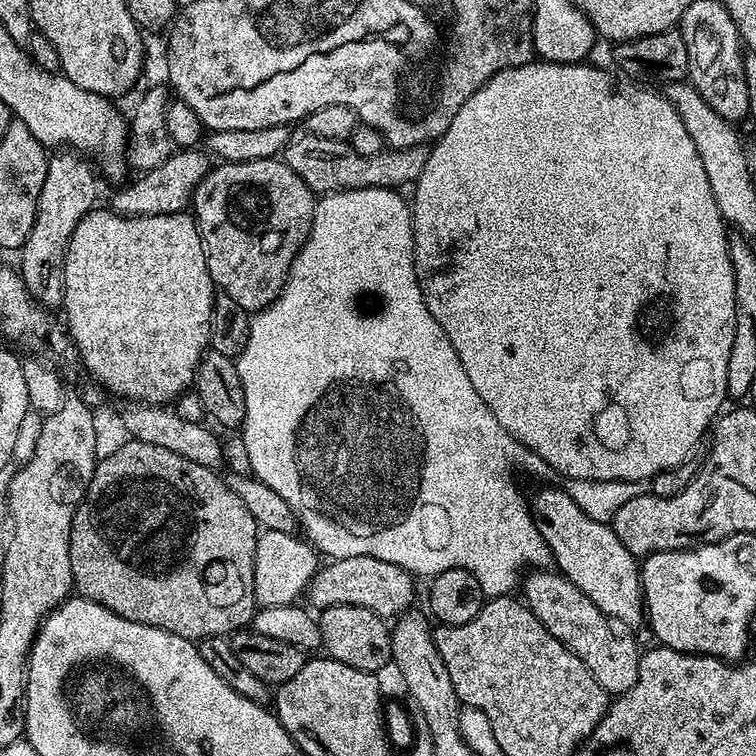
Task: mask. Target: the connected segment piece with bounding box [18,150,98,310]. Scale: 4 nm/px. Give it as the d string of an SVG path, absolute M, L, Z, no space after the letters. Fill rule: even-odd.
M60 150L49 159L46 182L42 182L42 194L38 198L34 226L24 247L18 252L18 271L24 279L24 285L37 304L45 310L59 309L64 303L64 259L78 222L82 222L84 215L97 207L96 176L98 177L97 169L75 151Z

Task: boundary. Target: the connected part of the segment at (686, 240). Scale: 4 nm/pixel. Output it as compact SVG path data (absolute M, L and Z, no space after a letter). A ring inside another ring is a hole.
M529 62L529 63L527 63L527 64L523 64L523 65L522 65L522 66L518 66L518 67L517 67L517 68L508 68L508 69L503 69L503 70L501 70L501 72L496 72L496 73L494 73L494 74L493 74L493 76L492 76L492 77L491 77L491 78L489 78L489 80L488 80L488 81L487 81L487 82L485 82L485 84L484 84L484 85L483 85L483 86L482 86L482 87L481 87L481 88L480 88L480 89L478 89L478 90L477 90L477 92L475 92L475 93L474 93L474 94L473 94L473 96L472 96L472 97L470 97L470 98L469 98L469 100L468 100L468 101L466 101L466 103L464 103L464 105L463 105L463 106L462 106L462 110L458 110L458 114L454 114L454 122L450 122L450 126L449 126L449 127L448 127L448 129L446 129L446 130L445 130L445 132L443 132L443 133L442 133L442 134L441 134L441 135L440 135L440 139L439 139L439 140L437 140L437 141L435 141L435 143L433 143L433 144L432 144L432 145L431 145L431 148L430 148L430 151L429 151L429 152L428 152L428 157L427 157L427 158L426 158L426 162L425 162L425 168L424 168L424 169L423 169L423 170L422 170L422 172L421 172L421 176L420 176L420 177L418 177L418 178L417 178L417 179L416 179L416 181L415 181L415 183L414 183L414 189L416 189L416 197L414 197L414 198L413 198L413 200L410 200L410 207L411 207L411 210L412 210L412 263L413 263L413 265L414 265L414 279L416 279L416 280L417 280L417 282L418 282L418 283L419 283L419 284L420 284L420 289L421 289L421 290L422 290L422 294L423 294L423 295L424 295L424 301L425 301L425 302L426 302L426 306L427 306L427 307L428 307L428 309L429 309L429 310L430 310L430 314L434 314L434 318L435 318L435 319L436 319L436 321L437 321L437 322L438 322L438 326L442 326L442 330L446 330L446 334L447 334L447 335L448 335L448 337L449 337L449 338L450 338L450 342L451 342L451 343L452 343L452 345L453 345L453 346L454 346L454 350L455 350L455 351L456 351L456 353L457 353L457 354L458 354L458 358L459 358L459 359L460 359L460 361L461 361L461 362L462 362L462 366L463 366L463 368L464 368L464 369L466 369L466 375L468 375L468 377L470 377L470 383L472 383L472 384L473 384L473 386L474 386L474 390L478 390L478 395L480 395L480 396L481 396L481 397L482 397L482 402L486 402L486 406L490 406L490 410L491 410L491 411L492 411L492 413L493 413L493 414L494 414L494 418L498 418L498 422L499 422L499 423L500 423L500 425L502 425L502 426L503 426L503 428L504 428L504 429L505 429L505 430L506 430L506 431L507 431L507 432L508 432L508 433L510 433L510 435L512 435L512 436L513 436L513 437L514 437L514 438L515 438L515 440L518 440L518 441L520 441L520 443L522 443L522 444L524 444L524 445L526 445L526 446L527 446L527 447L528 447L528 449L530 449L530 451L531 451L531 452L533 452L533 453L534 453L534 454L535 454L535 455L536 455L536 456L537 456L537 457L538 457L538 458L542 458L542 459L543 459L543 460L544 460L544 461L545 461L545 462L546 462L546 463L547 463L547 464L548 464L548 466L549 466L549 469L551 469L551 471L552 471L552 472L553 472L553 473L555 473L555 472L561 472L561 474L562 474L562 475L564 475L564 478L567 478L567 479L568 479L568 480L635 480L635 481L637 481L637 482L643 482L643 480L644 480L644 482L648 482L648 481L651 481L651 478L652 478L652 476L653 476L653 475L654 475L654 474L658 474L658 473L659 473L659 472L661 472L661 471L662 471L662 470L670 470L670 469L671 469L671 468L676 468L676 467L678 467L678 465L680 465L680 464L683 464L683 463L685 463L685 461L687 461L687 460L688 460L688 459L689 459L689 457L691 457L691 456L688 456L688 455L690 455L690 454L691 454L691 452L692 452L692 447L694 447L694 446L695 446L695 444L696 444L696 443L698 443L698 442L699 442L699 440L700 440L700 439L702 439L702 438L703 438L703 436L704 436L704 431L706 431L706 432L705 432L705 436L706 436L706 433L707 433L707 432L708 432L708 431L709 431L709 429L711 429L711 428L712 428L712 427L713 427L713 424L714 424L714 421L715 421L715 420L716 420L716 419L717 419L717 417L719 417L719 416L720 416L720 415L721 415L721 412L722 412L722 409L723 409L723 408L724 408L724 407L725 407L725 405L724 405L724 406L723 406L723 404L724 404L724 400L725 400L725 401L726 401L726 397L727 397L727 396L728 396L728 392L727 392L727 364L728 364L728 363L729 363L729 362L730 362L730 350L731 350L731 343L732 343L732 341L733 341L733 339L734 339L734 269L733 269L733 267L732 267L732 266L731 266L731 260L730 260L730 250L729 250L729 249L728 249L728 242L729 242L729 239L730 239L730 232L727 232L727 230L728 230L728 231L729 231L729 229L728 229L728 228L727 228L727 227L726 227L726 221L725 221L725 218L724 218L724 216L723 216L723 214L722 214L722 213L721 213L721 212L720 212L720 210L719 210L719 208L718 208L718 202L716 202L716 201L715 201L715 198L714 198L714 194L712 194L712 193L711 193L711 188L710 188L710 181L709 181L709 179L708 179L708 178L706 178L706 173L705 173L705 169L704 169L704 166L702 166L702 161L701 161L701 159L700 159L700 158L699 158L699 156L698 156L698 152L697 152L697 151L696 151L696 150L695 150L695 146L694 146L694 141L693 141L693 139L692 139L692 138L690 138L690 134L688 134L688 133L687 133L687 132L686 132L686 127L685 127L685 126L684 126L684 125L683 125L683 124L682 124L682 118L680 118L680 117L679 117L679 114L678 114L678 112L677 112L677 110L675 110L675 108L674 108L674 106L673 106L673 105L672 105L672 104L671 104L671 102L669 102L669 101L668 101L668 100L667 100L667 98L666 98L666 96L665 96L665 95L664 95L664 94L661 94L661 93L660 93L660 92L659 92L659 91L658 91L658 93L656 93L656 92L651 92L651 90L650 90L650 89L648 89L648 88L635 88L635 86L634 86L634 85L632 85L632 84L619 84L619 82L618 82L618 81L616 81L616 80L615 80L615 78L614 78L614 77L612 77L612 76L611 76L611 74L610 74L610 73L608 73L608 72L603 72L603 70L602 70L602 69L600 69L600 68L591 68L591 66L590 66L590 65L591 65L591 63L588 63L588 62L581 62L581 63L578 63L578 64L550 64L550 63L547 63L547 62Z

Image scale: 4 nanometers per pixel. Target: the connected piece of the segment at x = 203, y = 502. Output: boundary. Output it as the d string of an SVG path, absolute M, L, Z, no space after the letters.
M125 439L121 448L116 448L108 457L101 459L96 465L92 481L84 500L76 507L72 516L70 530L70 570L75 591L85 600L93 600L106 610L126 618L130 622L138 622L146 626L154 626L166 630L170 634L182 637L183 640L199 642L208 636L223 636L247 629L258 605L252 592L254 578L255 544L258 525L254 514L246 510L246 502L238 498L238 494L227 479L223 480L219 471L198 466L198 462L190 462L190 458L182 458L182 454L174 454L174 450L165 450L163 446L154 446L150 442Z

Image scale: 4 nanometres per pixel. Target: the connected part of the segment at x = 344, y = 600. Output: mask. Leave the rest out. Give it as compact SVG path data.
M369 556L342 558L317 569L307 586L306 599L316 610L330 606L362 606L385 618L399 618L415 605L412 604L416 600L415 582L413 573L407 572L402 566L394 566L394 562L382 562Z

